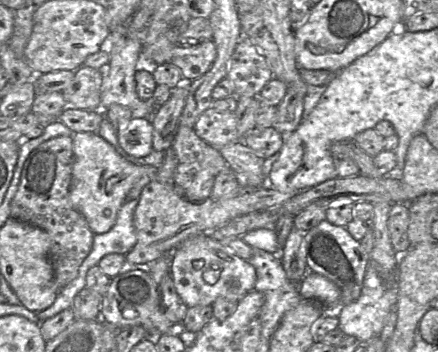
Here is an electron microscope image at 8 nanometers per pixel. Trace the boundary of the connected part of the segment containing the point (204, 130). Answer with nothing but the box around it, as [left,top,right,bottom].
[195,109,240,149]

